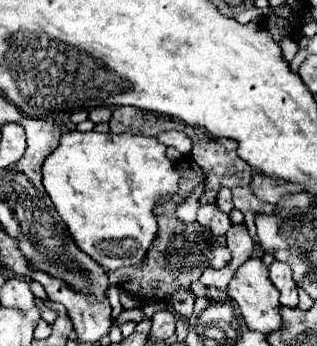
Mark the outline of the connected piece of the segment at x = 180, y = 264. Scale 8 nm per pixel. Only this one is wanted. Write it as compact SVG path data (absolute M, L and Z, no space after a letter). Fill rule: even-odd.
M161 218L159 220L159 232L155 242L151 244L143 264L139 266L129 266L129 268L121 268L117 272L109 272L109 284L117 284L119 288L131 292L133 296L141 296L145 300L165 300L175 288L179 286L191 286L193 282L199 280L201 272L205 268L225 268L231 260L231 254L227 250L225 240L215 240L215 236L211 236L207 232L207 228L203 228L201 224L185 224L179 222L177 218Z

